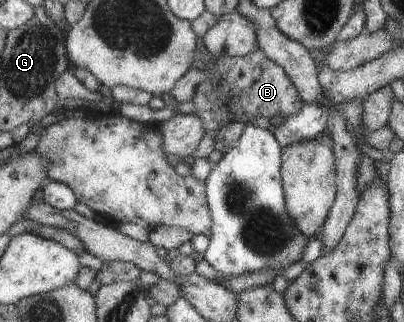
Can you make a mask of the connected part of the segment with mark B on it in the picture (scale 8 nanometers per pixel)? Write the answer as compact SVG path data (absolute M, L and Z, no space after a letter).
M258 48L244 56L213 56L209 51L194 53L196 68L207 68L211 75L198 85L192 97L198 115L205 124L206 131L213 131L231 121L247 124L254 117L275 117L297 114L302 109L302 98L298 88L285 68L272 61Z

